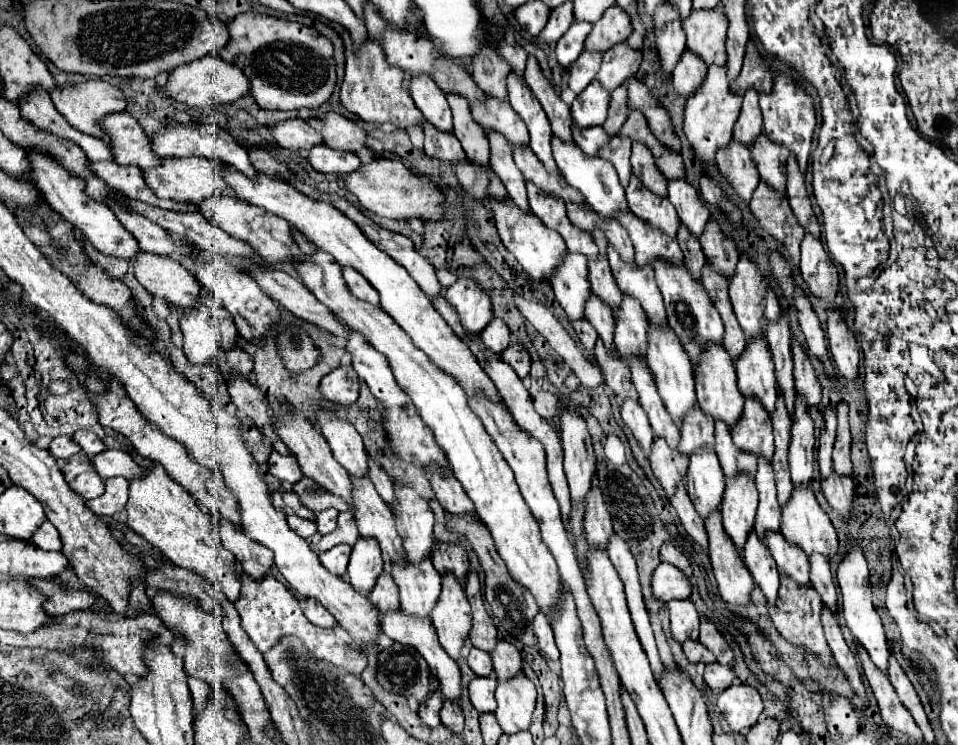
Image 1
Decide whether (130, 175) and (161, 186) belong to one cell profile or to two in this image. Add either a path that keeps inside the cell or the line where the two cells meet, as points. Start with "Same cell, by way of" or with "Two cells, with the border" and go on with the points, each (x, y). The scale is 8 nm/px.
Two cells, with the border (142, 170), (145, 183), (157, 197), (161, 199), (174, 199), (181, 203), (185, 202), (186, 204), (198, 206)

